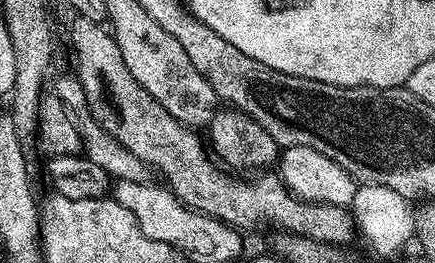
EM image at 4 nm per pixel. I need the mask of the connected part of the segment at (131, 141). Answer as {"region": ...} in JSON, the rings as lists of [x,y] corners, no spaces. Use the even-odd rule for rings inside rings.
{"region":[[[80,17],[75,21],[71,27],[71,47],[75,50],[74,74],[84,89],[86,110],[91,111],[93,119],[125,150],[139,158],[152,172],[155,170],[164,179],[162,182],[167,190],[186,207],[213,217],[240,233],[259,231],[262,227],[279,227],[275,229],[332,245],[345,242],[351,231],[353,235],[353,216],[348,208],[328,203],[308,203],[292,193],[275,173],[260,174],[252,178],[255,179],[252,183],[246,183],[243,180],[246,178],[236,177],[216,166],[204,140],[203,143],[199,140],[200,132],[169,117],[169,113],[165,113],[165,109],[161,109],[161,105],[157,105],[157,101],[153,101],[153,97],[137,85],[110,30]]]}

